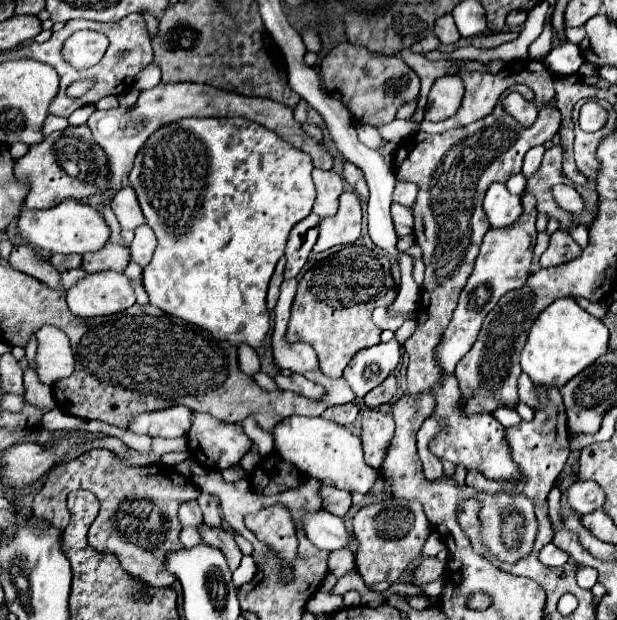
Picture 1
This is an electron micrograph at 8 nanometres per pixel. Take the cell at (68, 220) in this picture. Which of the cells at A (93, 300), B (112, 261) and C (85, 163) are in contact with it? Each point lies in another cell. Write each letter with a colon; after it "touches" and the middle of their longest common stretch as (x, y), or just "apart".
A: apart
B: touches (95, 250)
C: touches (54, 205)

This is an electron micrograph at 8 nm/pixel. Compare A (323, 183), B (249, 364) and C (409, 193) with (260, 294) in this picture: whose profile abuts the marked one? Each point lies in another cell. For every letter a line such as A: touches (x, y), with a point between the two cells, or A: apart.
A: touches (315, 189)
B: touches (249, 346)
C: apart

